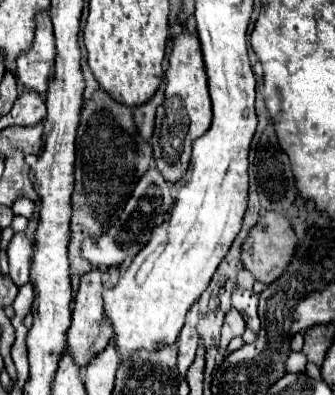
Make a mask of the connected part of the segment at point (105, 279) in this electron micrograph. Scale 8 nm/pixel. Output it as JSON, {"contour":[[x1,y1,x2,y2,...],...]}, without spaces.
{"contour":[[94,268,92,272,88,272,80,278,80,290,76,294,74,308,72,308,72,326,68,330,68,350,80,368,88,366,90,360,96,354,100,354,110,342,110,326,106,326,102,294,104,294,104,290,114,288,118,284,118,278,120,278,120,268,110,268,110,270]]}

